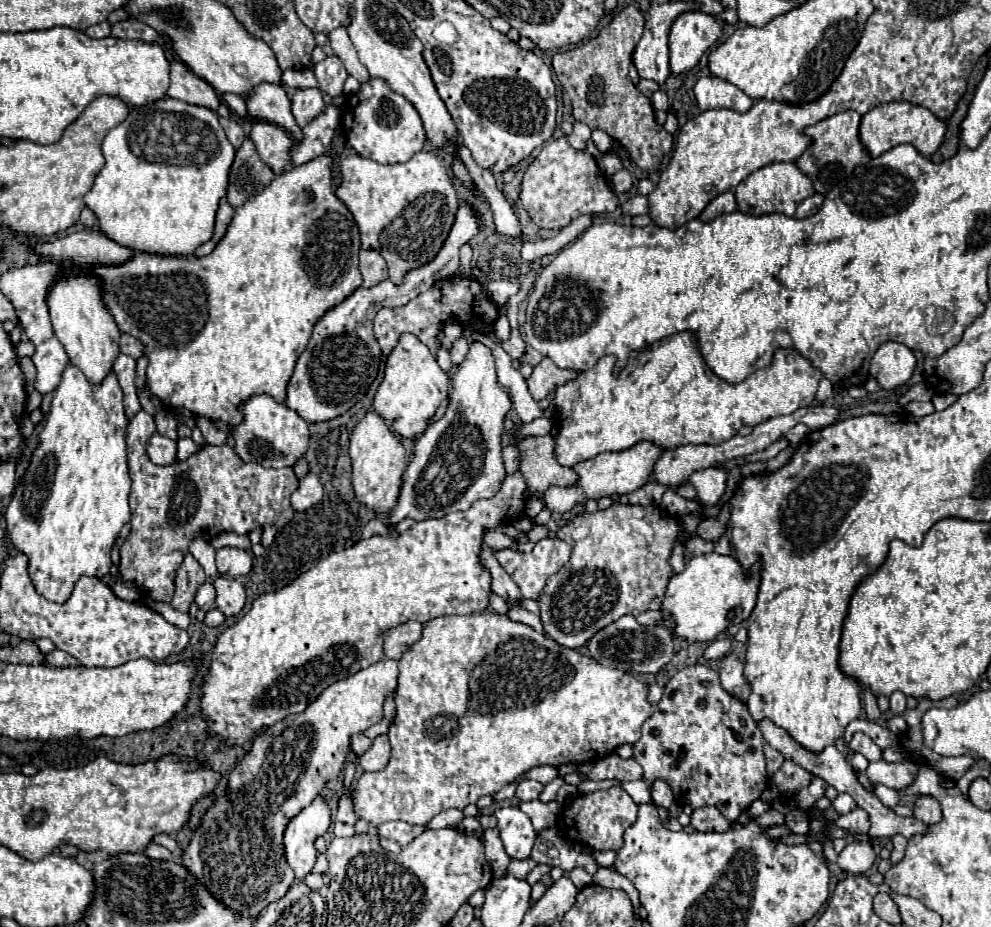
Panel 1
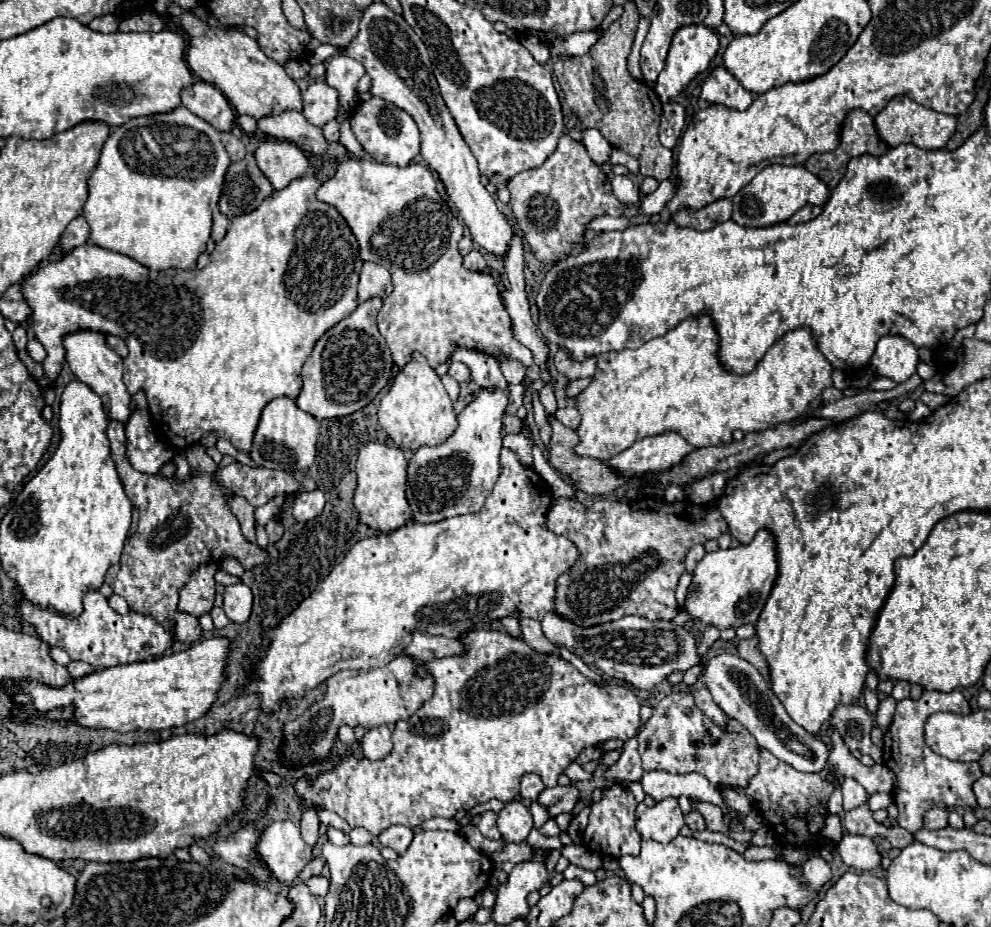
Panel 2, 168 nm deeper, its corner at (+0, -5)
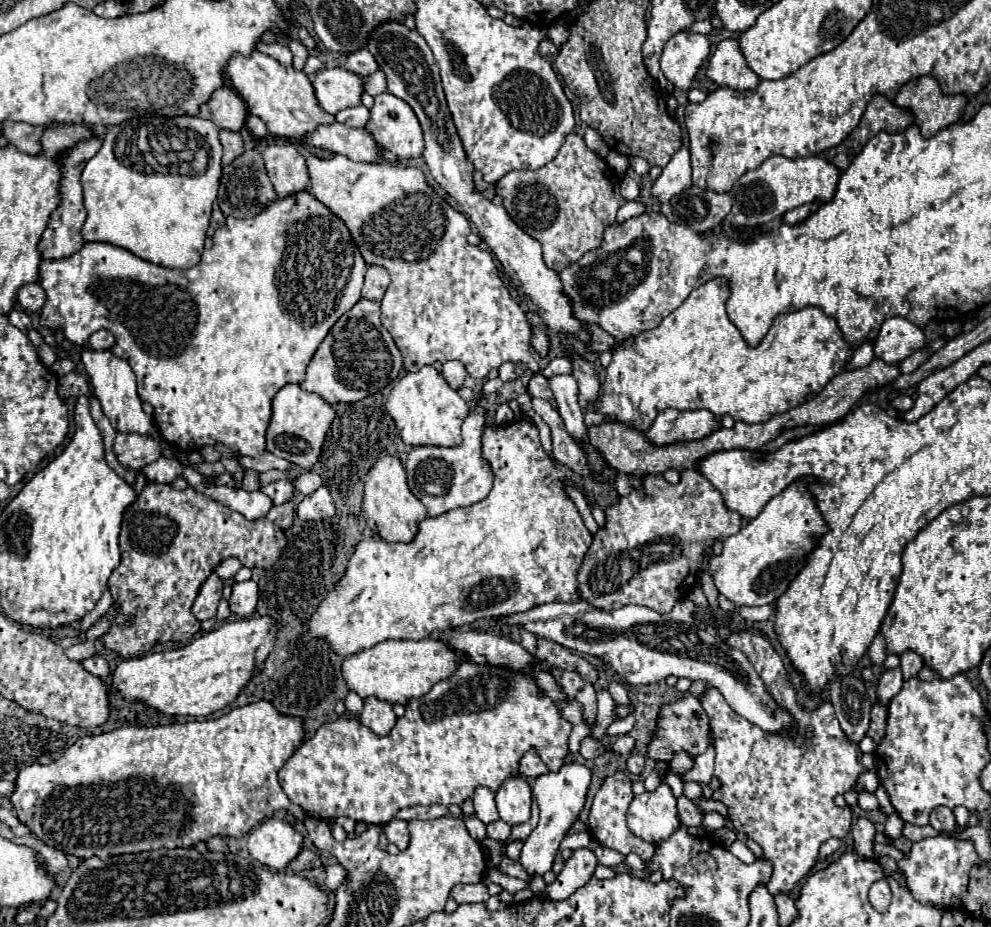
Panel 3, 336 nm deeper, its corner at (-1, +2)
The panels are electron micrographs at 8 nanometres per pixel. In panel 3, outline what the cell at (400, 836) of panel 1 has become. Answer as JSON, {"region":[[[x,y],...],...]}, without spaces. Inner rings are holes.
{"region":[[[391,820],[387,826],[385,826],[385,836],[391,844],[395,844],[399,850],[405,850],[407,844],[409,844],[409,830],[407,830],[407,822],[403,820]]]}

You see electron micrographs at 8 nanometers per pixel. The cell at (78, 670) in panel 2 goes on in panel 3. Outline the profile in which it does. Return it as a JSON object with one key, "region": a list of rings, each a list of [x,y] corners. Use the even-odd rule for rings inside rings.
{"region":[[[91,656],[91,658],[85,658],[83,662],[83,668],[87,670],[87,672],[91,672],[93,676],[99,676],[101,680],[107,680],[109,678],[109,674],[111,674],[111,670],[109,670],[109,664],[101,658],[101,656]]]}

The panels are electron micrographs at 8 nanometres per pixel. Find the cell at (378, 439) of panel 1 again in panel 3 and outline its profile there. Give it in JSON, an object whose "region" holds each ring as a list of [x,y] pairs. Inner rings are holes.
{"region":[[[381,452],[375,458],[375,464],[365,476],[365,492],[363,492],[363,516],[367,526],[377,532],[387,542],[411,542],[417,532],[417,522],[427,518],[425,506],[411,494],[405,478],[405,468],[399,456],[391,456],[389,452]]]}

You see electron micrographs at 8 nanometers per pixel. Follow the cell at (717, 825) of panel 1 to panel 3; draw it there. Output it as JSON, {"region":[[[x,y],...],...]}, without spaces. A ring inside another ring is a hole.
{"region":[[[681,796],[681,798],[677,798],[677,808],[679,808],[681,822],[685,826],[701,826],[703,816],[701,816],[701,808],[699,806],[695,806],[691,800]]]}

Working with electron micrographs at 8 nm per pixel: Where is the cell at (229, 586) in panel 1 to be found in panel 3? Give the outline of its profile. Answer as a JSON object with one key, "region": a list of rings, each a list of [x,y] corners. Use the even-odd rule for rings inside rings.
{"region":[[[253,580],[233,584],[233,594],[229,598],[233,614],[247,618],[255,612],[255,604],[257,604],[257,584]]]}

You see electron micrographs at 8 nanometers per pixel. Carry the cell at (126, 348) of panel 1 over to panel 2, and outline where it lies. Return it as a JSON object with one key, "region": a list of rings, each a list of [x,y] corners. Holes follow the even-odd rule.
{"region":[[[106,335],[106,345],[116,351],[120,357],[126,357],[128,355],[128,347],[126,343],[120,339],[120,337],[114,337],[114,335]]]}

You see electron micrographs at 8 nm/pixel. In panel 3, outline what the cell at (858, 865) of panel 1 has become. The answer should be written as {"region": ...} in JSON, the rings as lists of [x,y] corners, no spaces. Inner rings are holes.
{"region":[[[859,818],[857,824],[851,826],[851,838],[853,838],[853,848],[861,858],[877,860],[873,846],[875,846],[875,828],[867,818]]]}

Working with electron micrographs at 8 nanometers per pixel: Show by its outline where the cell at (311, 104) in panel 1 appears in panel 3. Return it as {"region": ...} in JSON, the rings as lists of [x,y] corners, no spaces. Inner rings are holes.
{"region":[[[325,68],[315,76],[313,82],[317,102],[321,110],[329,114],[337,114],[349,106],[361,104],[361,76],[345,70],[345,68]]]}

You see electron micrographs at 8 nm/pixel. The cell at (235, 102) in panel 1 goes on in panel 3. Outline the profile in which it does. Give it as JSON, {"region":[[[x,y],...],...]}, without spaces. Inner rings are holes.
{"region":[[[253,114],[247,116],[247,128],[249,128],[249,130],[253,132],[253,136],[257,136],[257,138],[265,138],[265,136],[267,136],[267,126],[265,126],[265,122],[263,122],[261,118],[253,116]]]}

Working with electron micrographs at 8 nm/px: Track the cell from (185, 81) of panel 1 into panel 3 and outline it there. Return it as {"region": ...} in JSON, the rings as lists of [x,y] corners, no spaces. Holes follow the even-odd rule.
{"region":[[[221,86],[211,94],[207,104],[201,104],[199,116],[215,122],[219,128],[239,132],[245,124],[247,108],[235,90],[231,90],[229,86]]]}

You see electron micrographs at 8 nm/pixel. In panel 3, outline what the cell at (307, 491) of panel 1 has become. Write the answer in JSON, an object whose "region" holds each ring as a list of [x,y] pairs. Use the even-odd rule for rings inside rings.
{"region":[[[325,486],[317,488],[313,494],[305,496],[297,504],[297,516],[301,520],[323,520],[323,518],[331,518],[333,514],[335,514],[335,506]]]}

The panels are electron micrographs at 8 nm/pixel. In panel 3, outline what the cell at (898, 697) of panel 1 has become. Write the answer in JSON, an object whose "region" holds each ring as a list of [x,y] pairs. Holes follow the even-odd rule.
{"region":[[[911,650],[903,652],[901,654],[901,672],[903,672],[903,678],[909,680],[913,676],[917,676],[917,672],[923,668],[923,658]]]}

